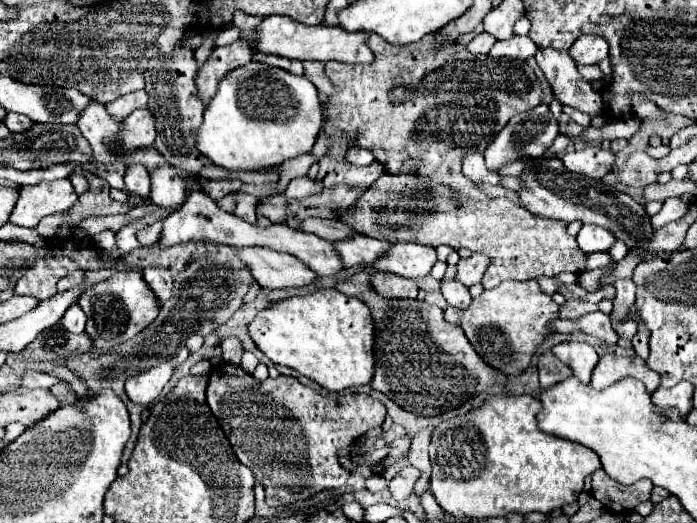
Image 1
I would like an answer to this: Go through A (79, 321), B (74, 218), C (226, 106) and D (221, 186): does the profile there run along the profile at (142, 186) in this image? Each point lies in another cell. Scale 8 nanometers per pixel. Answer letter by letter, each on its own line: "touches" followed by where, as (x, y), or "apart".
A: apart
B: touches (140, 195)
C: apart
D: apart

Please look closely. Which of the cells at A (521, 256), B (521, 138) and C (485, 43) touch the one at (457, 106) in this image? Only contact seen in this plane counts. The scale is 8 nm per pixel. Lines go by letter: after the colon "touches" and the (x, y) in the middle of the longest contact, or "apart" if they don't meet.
A: touches (450, 188)
B: touches (508, 122)
C: touches (475, 53)

